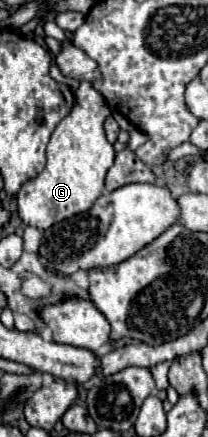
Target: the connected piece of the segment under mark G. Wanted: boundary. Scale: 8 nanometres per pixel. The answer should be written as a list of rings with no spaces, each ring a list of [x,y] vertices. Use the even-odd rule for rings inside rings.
[[[81,82],[75,92],[75,104],[71,112],[57,124],[47,144],[47,166],[35,178],[27,180],[19,194],[19,216],[27,226],[47,230],[49,226],[81,214],[93,206],[103,194],[103,182],[107,170],[113,166],[115,148],[105,138],[103,122],[109,116],[105,98],[89,84]]]

